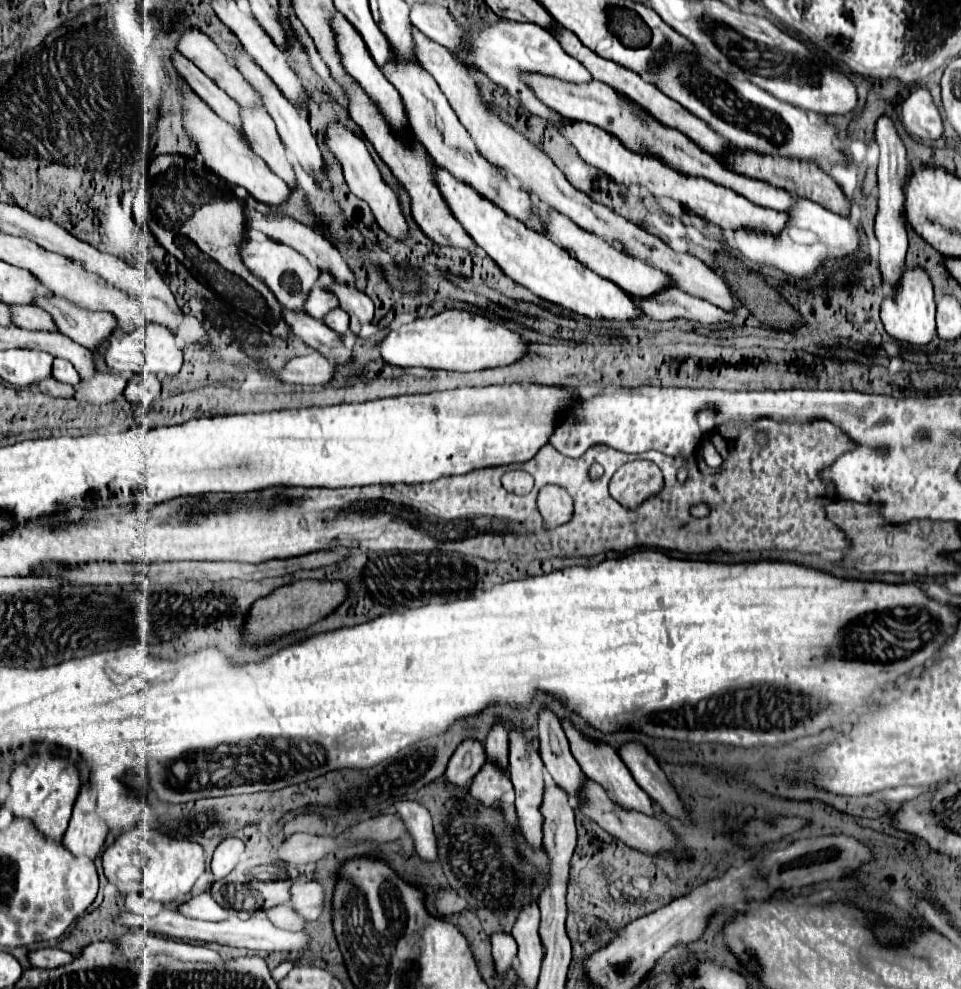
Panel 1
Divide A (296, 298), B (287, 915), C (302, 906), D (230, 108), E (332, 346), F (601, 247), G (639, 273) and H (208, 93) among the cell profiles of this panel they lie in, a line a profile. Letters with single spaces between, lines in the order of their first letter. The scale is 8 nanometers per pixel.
A
B
C
D H
E
F G

